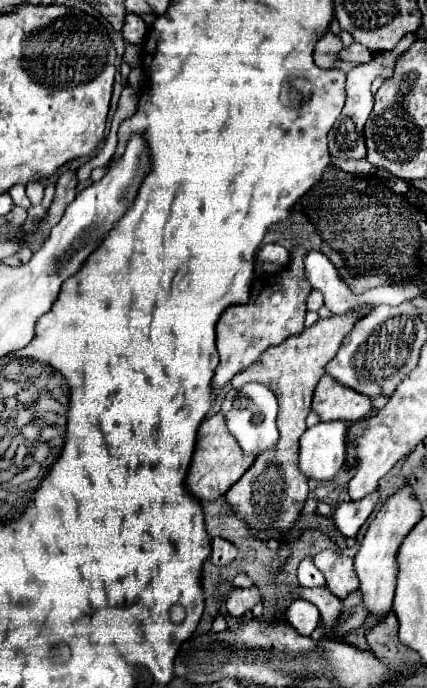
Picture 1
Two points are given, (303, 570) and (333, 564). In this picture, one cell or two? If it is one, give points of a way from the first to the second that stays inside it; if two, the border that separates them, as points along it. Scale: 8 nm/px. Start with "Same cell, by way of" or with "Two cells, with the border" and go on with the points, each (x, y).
Two cells, with the border (313, 560), (314, 565), (316, 565), (316, 567), (323, 573), (323, 578), (326, 578), (325, 586)

